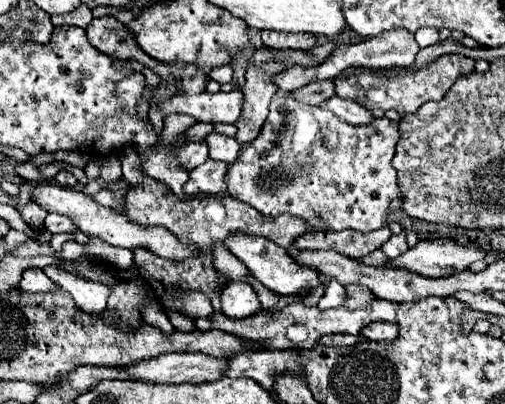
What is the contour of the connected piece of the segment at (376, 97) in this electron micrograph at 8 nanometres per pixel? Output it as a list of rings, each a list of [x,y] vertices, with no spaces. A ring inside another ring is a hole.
[[[445,55],[445,57],[439,57],[433,65],[427,65],[425,69],[413,71],[413,73],[375,77],[363,69],[357,69],[357,73],[351,77],[337,77],[335,89],[339,97],[357,101],[367,109],[383,109],[383,111],[395,109],[399,115],[407,115],[407,113],[415,113],[427,101],[441,101],[461,75],[473,73],[473,65],[475,65],[475,59],[469,59],[463,55]]]

